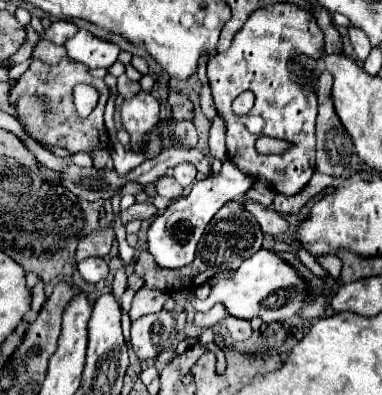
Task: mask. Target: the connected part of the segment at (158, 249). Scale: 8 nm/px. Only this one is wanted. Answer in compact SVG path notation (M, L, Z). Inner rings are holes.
M226 161L222 165L220 173L212 173L206 179L196 181L192 185L192 191L174 199L170 203L170 207L152 221L152 225L148 229L148 251L150 251L150 255L156 259L158 265L168 267L168 269L178 269L178 267L190 265L196 257L198 241L200 241L206 225L210 223L210 219L228 201L242 199L244 193L252 185L254 185L254 177L248 177L248 175L240 173L240 169L230 161Z

